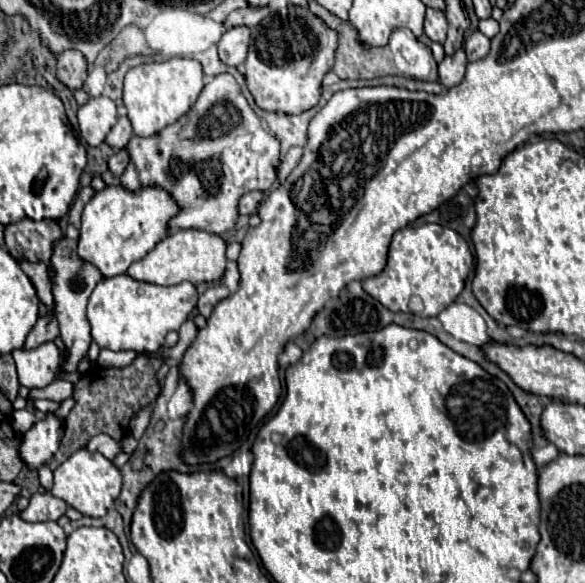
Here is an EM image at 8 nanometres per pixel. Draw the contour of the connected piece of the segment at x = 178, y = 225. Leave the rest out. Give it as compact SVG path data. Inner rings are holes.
M223 73L213 77L201 91L197 103L185 113L177 123L165 127L153 137L131 137L127 151L131 153L131 163L121 175L121 185L127 191L139 191L145 185L157 185L167 191L167 195L177 203L179 213L169 221L169 231L173 229L203 229L209 233L225 233L235 227L239 211L237 201L249 191L269 191L275 183L275 173L279 165L279 139L267 131L255 111L249 107L245 95L237 81Z

